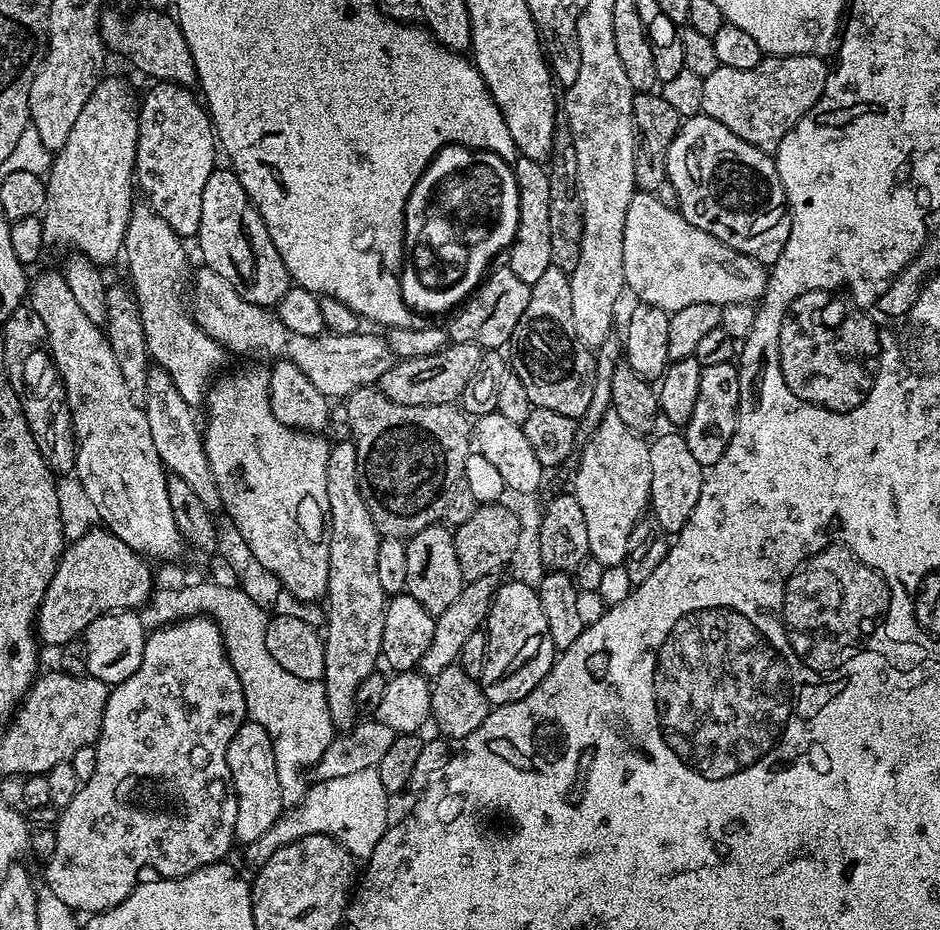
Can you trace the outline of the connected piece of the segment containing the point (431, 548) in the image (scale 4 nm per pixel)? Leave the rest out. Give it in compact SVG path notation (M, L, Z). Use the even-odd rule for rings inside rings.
M437 522L418 530L418 534L406 540L406 586L404 592L420 603L429 614L440 616L462 594L465 586L462 566L458 566L458 554L452 545L454 532L451 527Z

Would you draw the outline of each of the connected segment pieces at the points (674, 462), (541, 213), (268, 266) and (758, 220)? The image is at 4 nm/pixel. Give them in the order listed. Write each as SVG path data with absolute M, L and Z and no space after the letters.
M668 430L665 436L654 439L648 445L650 454L650 516L656 519L661 533L675 534L686 526L690 518L690 510L698 503L698 494L702 494L702 486L706 475L698 458L690 454L690 446L686 446L683 435L676 430Z
M520 156L514 171L518 190L518 224L516 236L510 242L506 267L514 270L522 282L531 286L542 278L542 273L552 267L550 258L550 172L543 163Z
M217 167L210 178L206 178L206 187L202 190L199 240L206 267L221 275L246 302L271 309L290 292L288 271L270 238L264 219L252 205L231 167Z
M697 114L687 117L681 123L674 142L670 142L667 183L672 184L674 190L678 190L678 211L686 218L686 222L690 222L690 226L706 230L706 234L718 238L726 246L754 258L765 266L775 264L782 254L786 238L790 238L792 218L788 214L776 161L761 148L754 147L750 142L738 138L738 134L726 130L722 122Z

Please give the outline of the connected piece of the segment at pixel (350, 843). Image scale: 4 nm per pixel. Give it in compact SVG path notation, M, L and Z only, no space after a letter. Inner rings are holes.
M375 768L346 774L346 778L322 780L311 786L313 788L305 794L304 801L297 808L289 807L276 821L270 833L271 839L280 840L276 842L285 845L321 832L324 836L334 837L357 861L367 861L374 854L374 846L378 846L390 827L390 794L382 786L382 778L378 778Z

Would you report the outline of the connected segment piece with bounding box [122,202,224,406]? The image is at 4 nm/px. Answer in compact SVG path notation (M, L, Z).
M133 203L132 217L128 219L128 228L124 232L122 256L128 259L128 272L136 291L134 300L148 340L148 353L173 379L186 402L196 406L199 400L201 403L205 399L214 380L212 368L219 366L224 352L200 329L186 307L186 290L184 294L183 288L187 289L190 282L185 279L188 256L184 253L184 244L185 241L147 203Z

